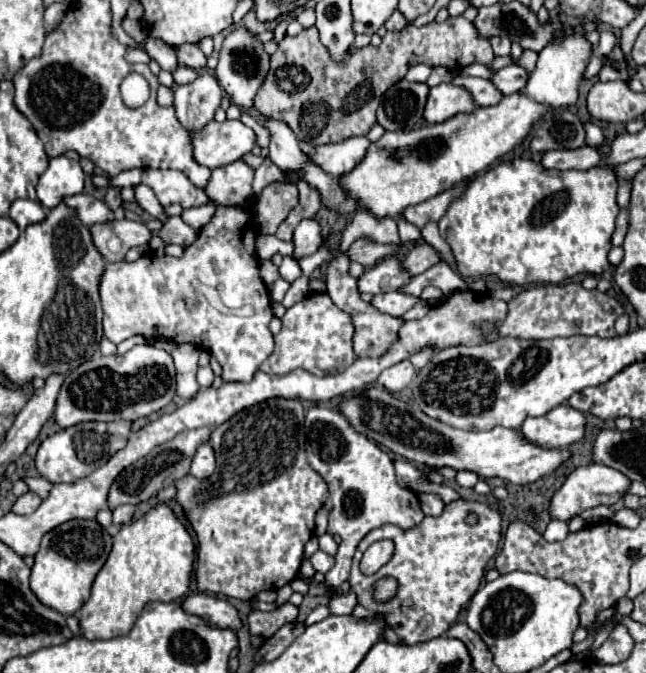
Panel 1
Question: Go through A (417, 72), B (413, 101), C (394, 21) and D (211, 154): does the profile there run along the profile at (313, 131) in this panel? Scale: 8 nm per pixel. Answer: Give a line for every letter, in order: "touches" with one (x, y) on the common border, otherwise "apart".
A: touches (417, 64)
B: touches (382, 97)
C: touches (398, 30)
D: apart

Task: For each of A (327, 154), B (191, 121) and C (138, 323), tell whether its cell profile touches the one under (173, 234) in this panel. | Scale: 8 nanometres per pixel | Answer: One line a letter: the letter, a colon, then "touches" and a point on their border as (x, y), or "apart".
A: apart
B: apart
C: touches (192, 241)

